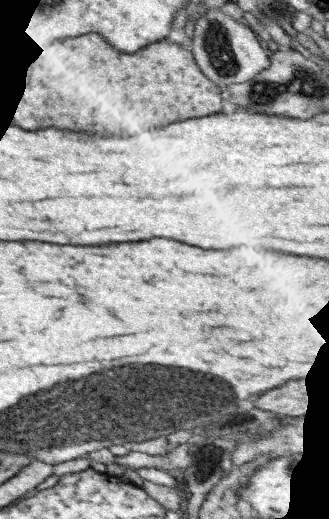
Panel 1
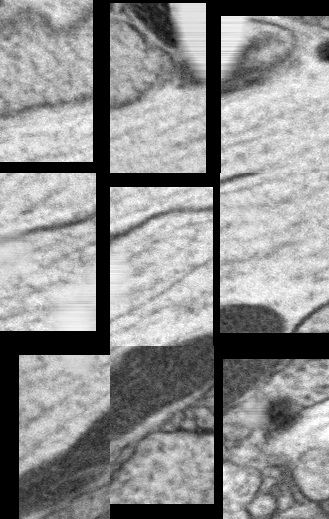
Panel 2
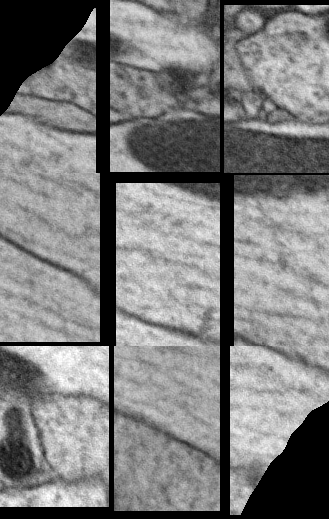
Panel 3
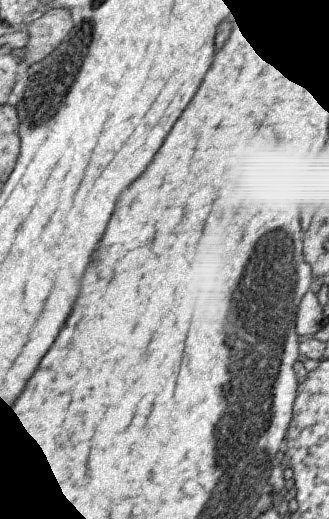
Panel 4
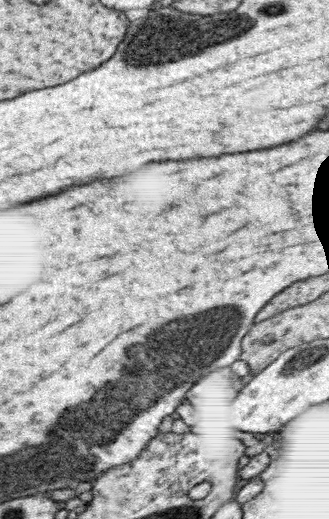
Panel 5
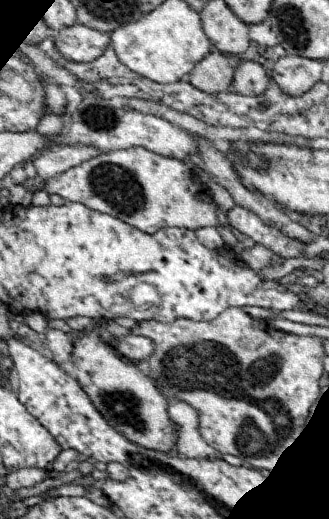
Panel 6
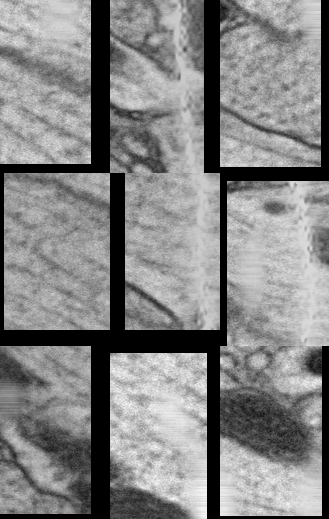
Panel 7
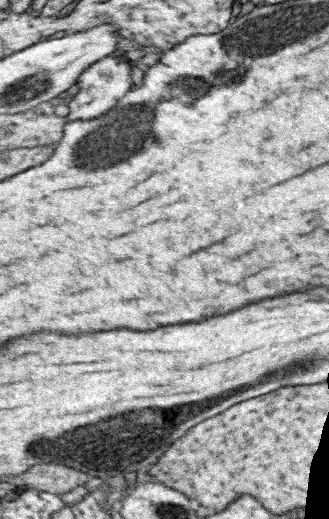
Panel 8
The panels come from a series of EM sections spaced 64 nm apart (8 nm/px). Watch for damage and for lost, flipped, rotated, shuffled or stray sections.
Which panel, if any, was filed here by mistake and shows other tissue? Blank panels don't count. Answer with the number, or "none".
6

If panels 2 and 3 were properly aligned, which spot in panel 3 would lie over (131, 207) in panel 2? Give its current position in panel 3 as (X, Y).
(161, 345)

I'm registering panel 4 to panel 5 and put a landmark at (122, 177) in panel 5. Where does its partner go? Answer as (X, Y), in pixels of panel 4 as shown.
(103, 230)

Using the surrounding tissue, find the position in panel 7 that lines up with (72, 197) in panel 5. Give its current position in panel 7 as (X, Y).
(7, 69)

